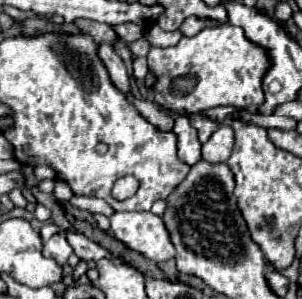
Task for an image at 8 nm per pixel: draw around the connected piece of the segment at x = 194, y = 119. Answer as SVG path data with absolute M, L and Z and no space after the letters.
M190 116L190 122L192 122L192 126L198 130L198 138L200 138L200 142L204 144L206 140L208 140L208 136L218 128L218 122L214 122L214 120L210 120L210 118L204 118L204 116Z

